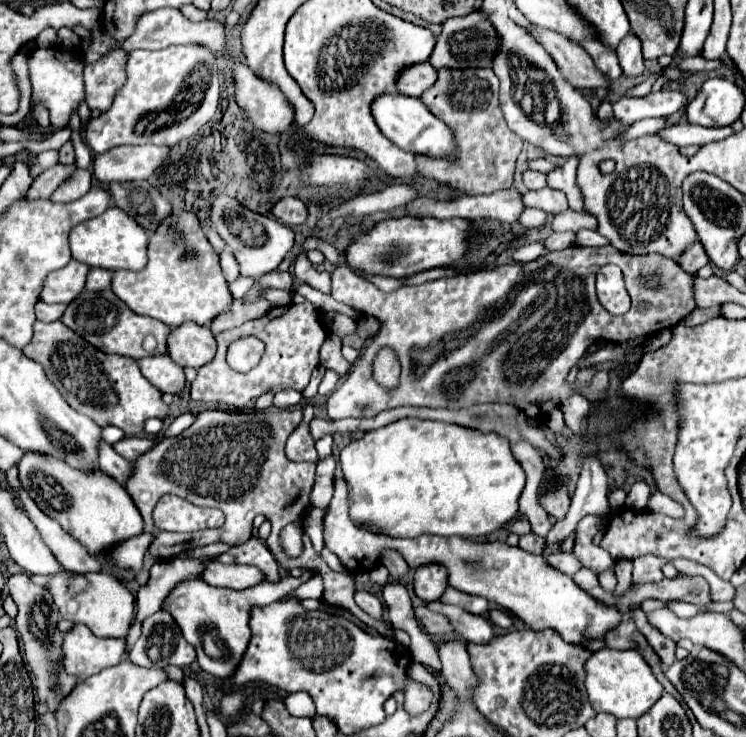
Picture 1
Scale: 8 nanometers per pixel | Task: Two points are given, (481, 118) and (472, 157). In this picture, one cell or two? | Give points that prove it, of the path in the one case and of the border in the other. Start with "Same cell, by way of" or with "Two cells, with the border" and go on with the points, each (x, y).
Same cell, by way of (476, 153)

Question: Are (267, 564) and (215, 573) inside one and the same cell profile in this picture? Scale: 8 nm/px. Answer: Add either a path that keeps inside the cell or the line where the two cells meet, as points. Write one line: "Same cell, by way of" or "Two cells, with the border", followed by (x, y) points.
Two cells, with the border (213, 561), (225, 565), (255, 566), (255, 569), (258, 569), (261, 573), (264, 573), (264, 581)

